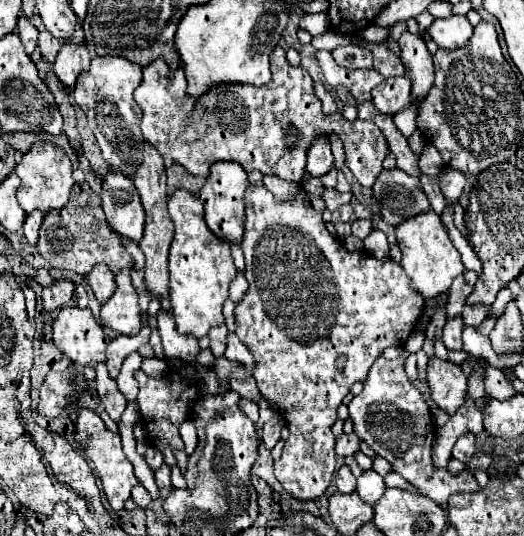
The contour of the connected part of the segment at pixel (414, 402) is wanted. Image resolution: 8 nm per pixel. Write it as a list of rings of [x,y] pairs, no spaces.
[[[409,353],[399,355],[397,359],[389,361],[379,357],[367,381],[363,383],[363,391],[353,397],[349,407],[349,417],[353,421],[353,431],[359,439],[363,439],[377,455],[387,459],[393,465],[393,471],[403,475],[407,481],[411,481],[423,495],[433,499],[437,505],[445,507],[449,495],[453,493],[467,493],[477,491],[479,485],[473,475],[467,471],[461,473],[461,477],[455,477],[447,473],[445,469],[435,469],[431,463],[431,445],[433,445],[433,421],[427,405],[423,405],[423,397],[419,389],[415,389],[403,369],[405,357]]]

